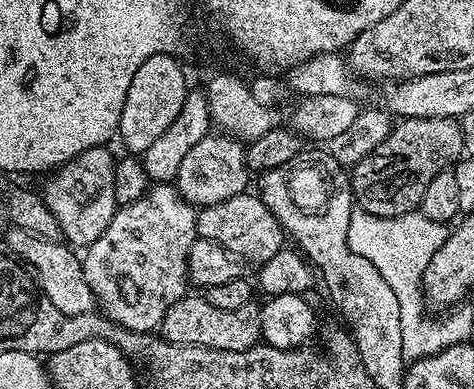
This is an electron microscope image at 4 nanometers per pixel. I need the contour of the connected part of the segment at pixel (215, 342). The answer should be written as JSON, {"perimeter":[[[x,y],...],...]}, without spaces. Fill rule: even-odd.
{"perimeter":[[[186,295],[169,308],[161,320],[159,333],[170,345],[202,345],[208,349],[243,351],[261,341],[261,315],[258,306],[253,303],[235,311],[223,311],[219,307],[211,307],[204,296]]]}

